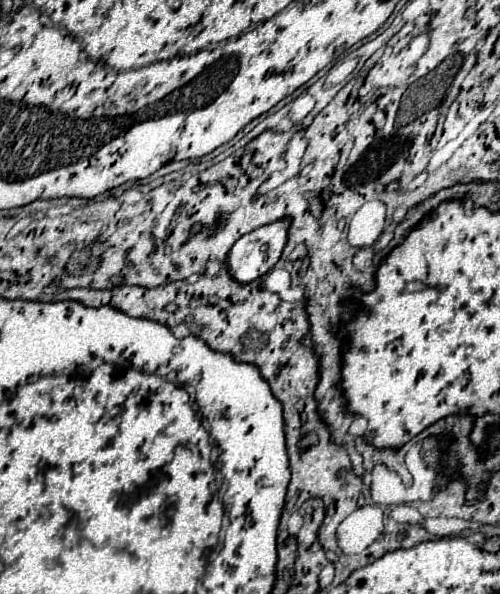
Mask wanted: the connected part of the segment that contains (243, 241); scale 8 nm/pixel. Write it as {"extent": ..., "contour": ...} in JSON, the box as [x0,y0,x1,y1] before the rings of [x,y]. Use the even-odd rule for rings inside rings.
{"extent":[229,218,291,284],"contour":[[[281,218],[243,234],[229,250],[229,274],[241,284],[253,282],[267,274],[281,258],[281,252],[287,244],[289,226],[291,218]]]}

